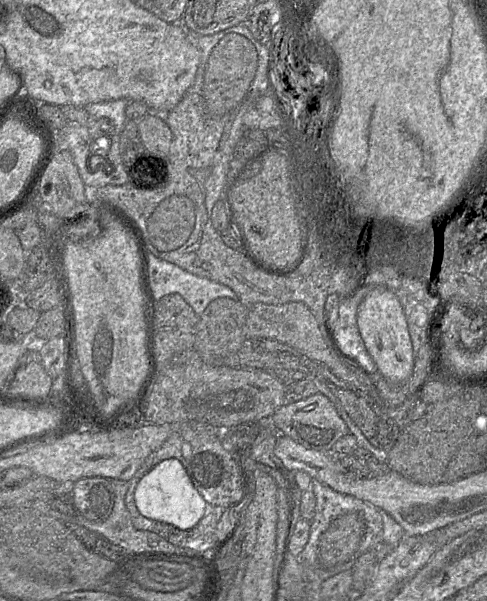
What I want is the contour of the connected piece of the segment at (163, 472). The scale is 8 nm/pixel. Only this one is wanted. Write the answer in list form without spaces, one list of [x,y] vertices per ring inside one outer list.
[[[175,458],[161,461],[140,479],[134,491],[134,500],[144,517],[181,530],[188,530],[197,525],[206,508],[206,501],[195,488],[182,463]]]

